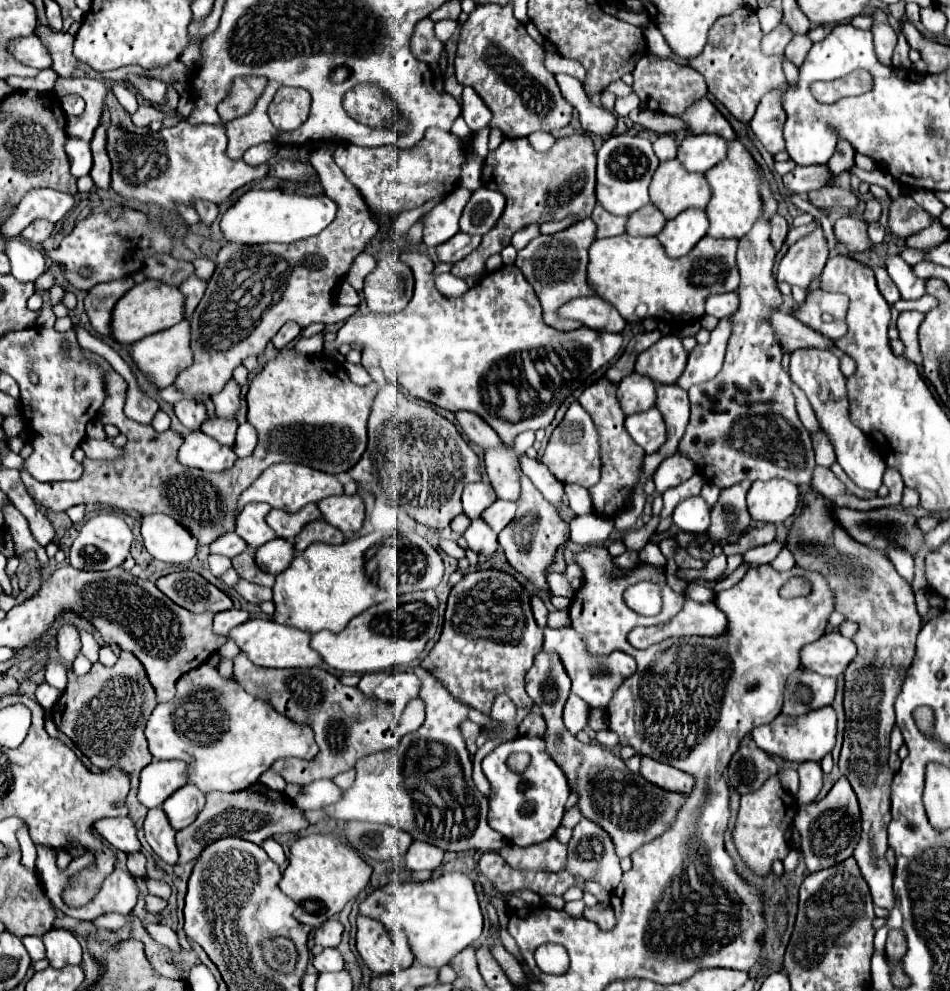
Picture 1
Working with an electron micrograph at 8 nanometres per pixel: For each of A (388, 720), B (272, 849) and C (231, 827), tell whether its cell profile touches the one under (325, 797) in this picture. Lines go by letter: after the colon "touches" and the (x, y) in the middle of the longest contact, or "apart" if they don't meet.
A: touches (317, 779)
B: apart
C: touches (297, 807)

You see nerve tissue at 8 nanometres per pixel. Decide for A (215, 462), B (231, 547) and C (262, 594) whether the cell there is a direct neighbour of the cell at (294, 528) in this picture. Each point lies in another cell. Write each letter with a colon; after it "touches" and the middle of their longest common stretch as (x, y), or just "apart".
A: apart
B: apart
C: apart

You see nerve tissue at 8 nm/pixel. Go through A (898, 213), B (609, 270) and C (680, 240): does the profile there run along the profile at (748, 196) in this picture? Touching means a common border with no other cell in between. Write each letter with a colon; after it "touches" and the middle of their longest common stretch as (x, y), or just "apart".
A: apart
B: touches (722, 238)
C: touches (708, 220)

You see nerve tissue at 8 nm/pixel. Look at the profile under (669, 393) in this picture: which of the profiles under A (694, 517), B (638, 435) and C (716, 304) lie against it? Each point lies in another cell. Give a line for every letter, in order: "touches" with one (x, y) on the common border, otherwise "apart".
A: apart
B: touches (665, 427)
C: apart

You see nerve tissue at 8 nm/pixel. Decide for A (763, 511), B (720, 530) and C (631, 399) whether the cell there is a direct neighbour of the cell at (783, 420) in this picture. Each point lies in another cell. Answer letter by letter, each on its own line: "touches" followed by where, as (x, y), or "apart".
A: touches (779, 477)
B: touches (736, 483)
C: apart

